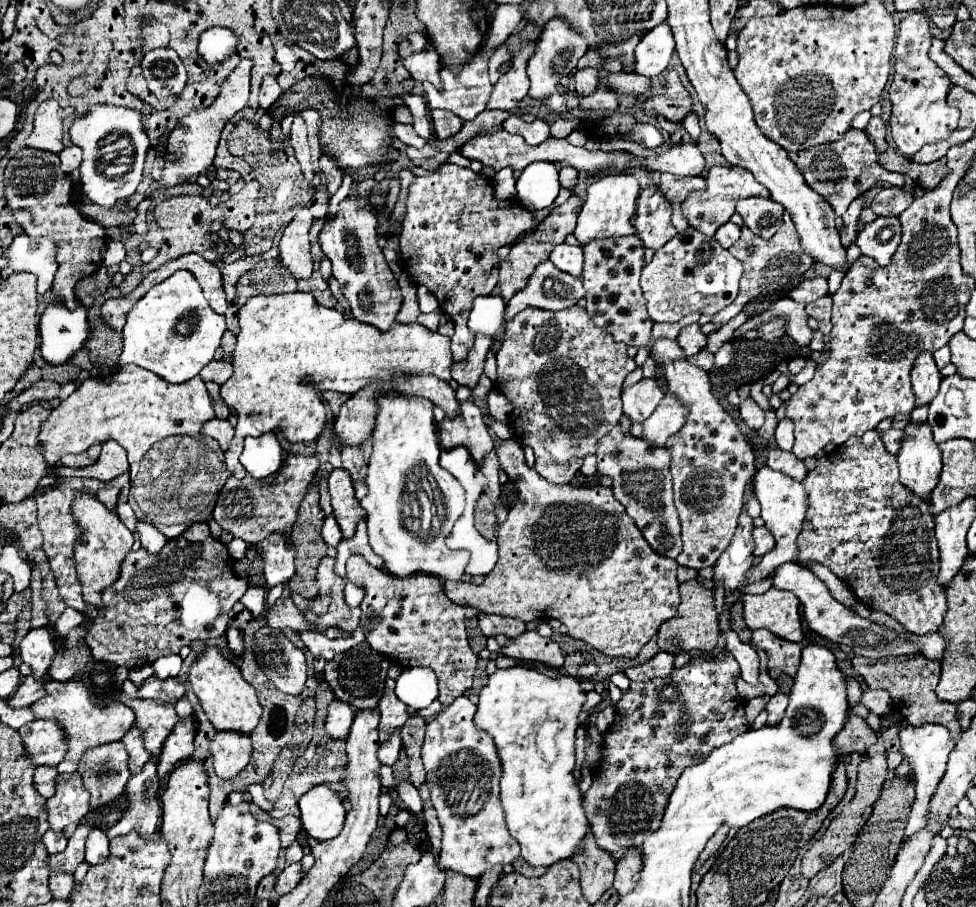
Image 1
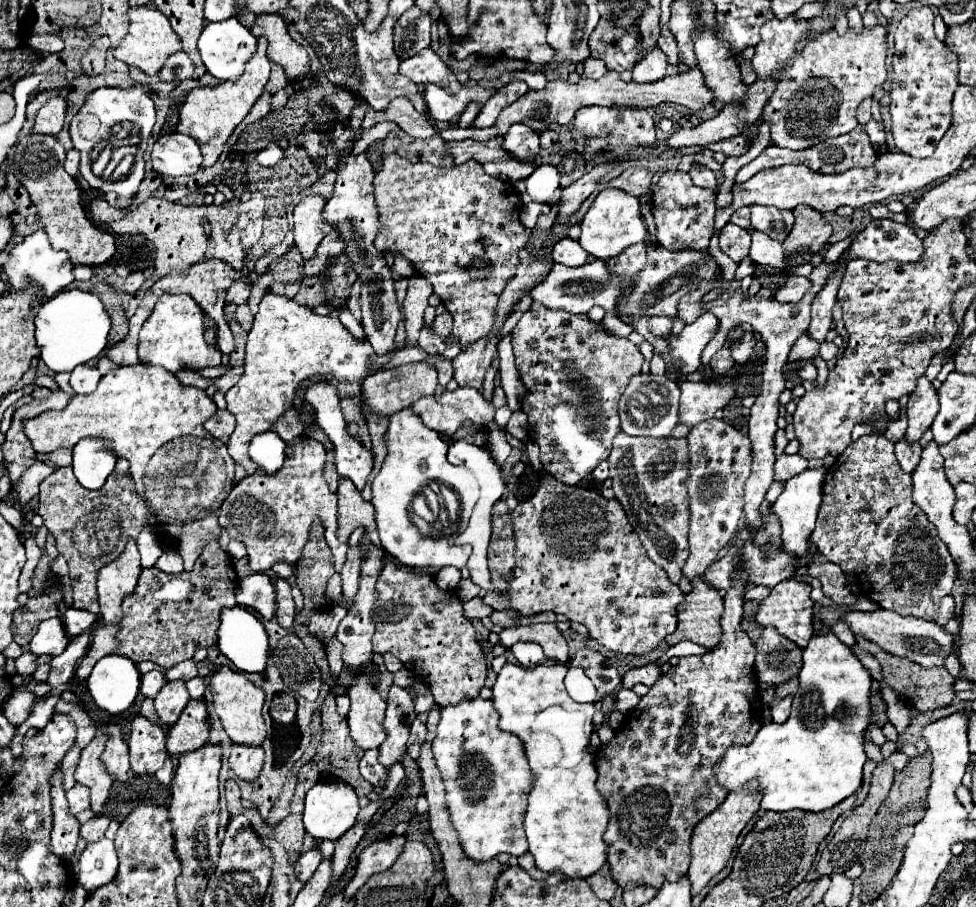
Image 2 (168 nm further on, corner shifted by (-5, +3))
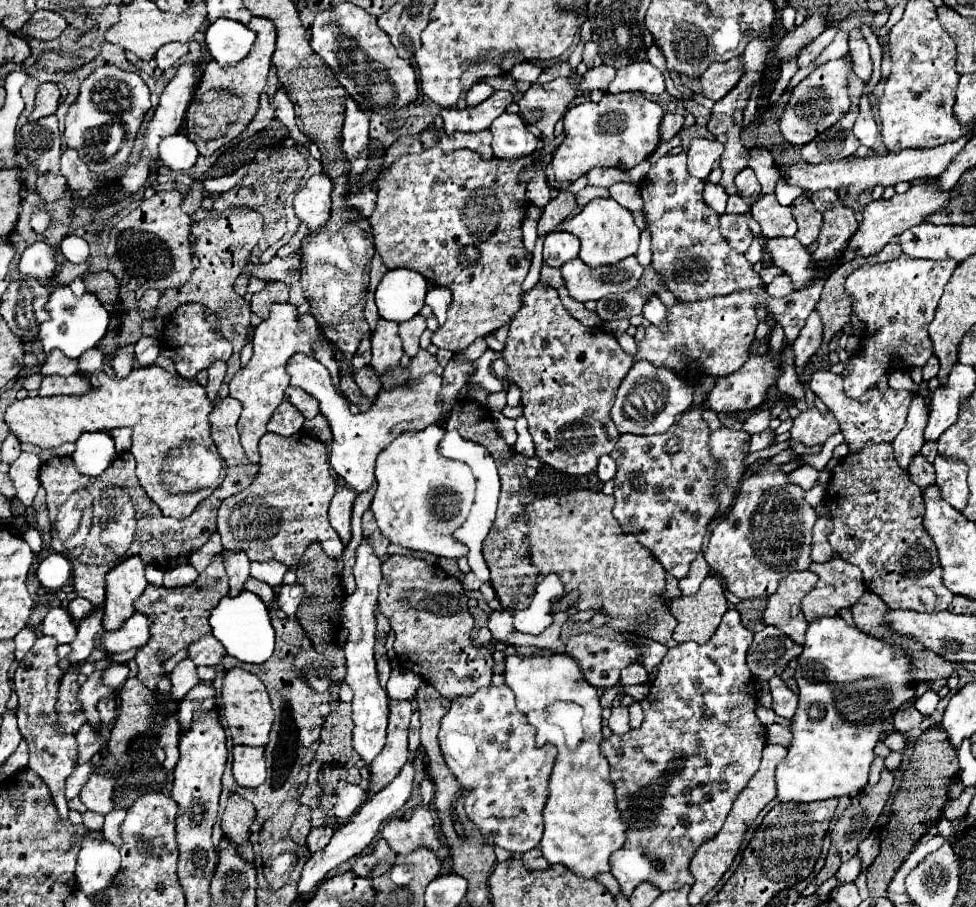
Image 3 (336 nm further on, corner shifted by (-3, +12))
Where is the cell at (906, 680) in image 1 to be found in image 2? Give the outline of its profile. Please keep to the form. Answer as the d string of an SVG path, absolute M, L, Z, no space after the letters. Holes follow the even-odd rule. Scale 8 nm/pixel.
M857 638L857 646L869 654L873 654L879 664L881 664L881 670L883 670L883 680L889 688L893 688L901 698L905 698L913 708L917 708L919 712L927 712L927 710L939 710L939 708L947 708L953 698L955 698L955 690L953 690L953 684L955 684L955 678L943 668L943 666L937 666L937 668L923 668L915 662L909 662L905 658L897 658L893 654L887 654L883 650L879 650L879 646L875 646L873 642L867 642L865 638Z

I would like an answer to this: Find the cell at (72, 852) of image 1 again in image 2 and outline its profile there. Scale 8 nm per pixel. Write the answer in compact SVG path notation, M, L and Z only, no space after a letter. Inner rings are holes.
M93 816L87 824L81 826L81 838L91 844L91 842L97 842L105 836L105 830L109 826L109 818L105 816Z

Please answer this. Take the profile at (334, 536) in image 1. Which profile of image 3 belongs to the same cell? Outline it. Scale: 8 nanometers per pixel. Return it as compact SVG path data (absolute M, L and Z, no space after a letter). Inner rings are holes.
M267 433L259 441L259 453L261 473L257 479L237 497L225 499L219 507L217 533L221 535L223 551L243 551L249 561L263 563L277 559L287 567L295 567L311 543L321 543L329 557L339 559L343 541L327 519L327 507L337 481L329 469L325 443L305 433L289 437Z

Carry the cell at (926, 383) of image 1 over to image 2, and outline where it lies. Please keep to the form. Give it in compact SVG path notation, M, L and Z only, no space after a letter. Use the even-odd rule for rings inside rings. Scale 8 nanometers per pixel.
M921 376L917 380L915 394L909 396L909 404L907 404L907 418L909 418L907 438L919 440L921 434L931 426L937 410L939 410L937 390L927 380L927 376Z

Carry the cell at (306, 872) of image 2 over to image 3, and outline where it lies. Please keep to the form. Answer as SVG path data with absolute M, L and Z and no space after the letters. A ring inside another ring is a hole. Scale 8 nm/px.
M323 825L323 827L311 829L311 833L309 833L309 837L307 837L307 847L309 847L309 851L311 851L311 853L317 853L317 851L321 851L323 847L327 847L327 843L329 843L331 837L333 837L333 833L335 833L333 825Z

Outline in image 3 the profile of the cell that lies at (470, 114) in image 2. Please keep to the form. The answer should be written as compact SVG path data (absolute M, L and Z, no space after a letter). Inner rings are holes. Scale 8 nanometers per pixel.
M477 83L477 85L473 85L473 89L467 93L467 99L465 99L465 101L467 101L469 107L473 107L473 105L489 99L493 93L495 93L495 89L493 89L491 85L487 85L487 83Z

